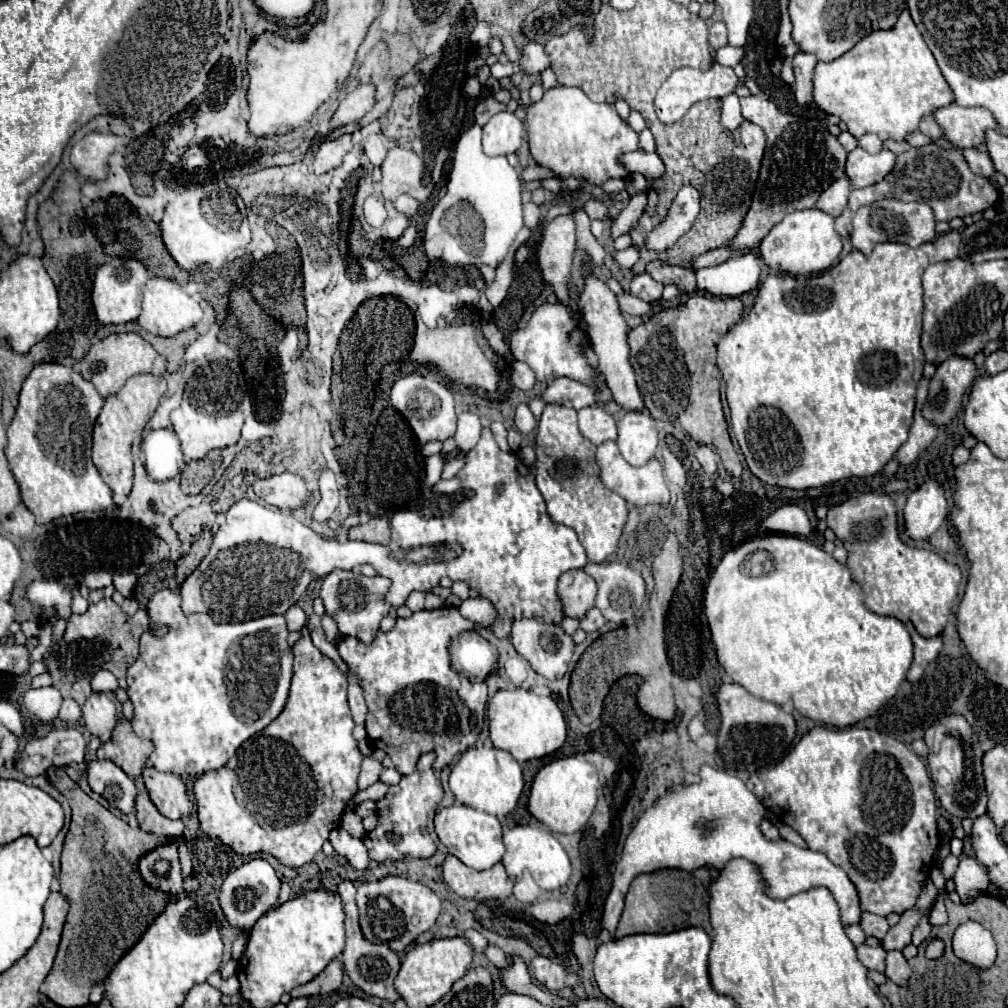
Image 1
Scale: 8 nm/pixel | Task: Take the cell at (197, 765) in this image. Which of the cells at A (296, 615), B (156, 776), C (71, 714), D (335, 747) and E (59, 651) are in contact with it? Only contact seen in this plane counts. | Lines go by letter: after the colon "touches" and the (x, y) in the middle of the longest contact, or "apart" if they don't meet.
A: touches (285, 623)
B: touches (169, 771)
C: apart
D: touches (283, 706)
E: touches (139, 640)

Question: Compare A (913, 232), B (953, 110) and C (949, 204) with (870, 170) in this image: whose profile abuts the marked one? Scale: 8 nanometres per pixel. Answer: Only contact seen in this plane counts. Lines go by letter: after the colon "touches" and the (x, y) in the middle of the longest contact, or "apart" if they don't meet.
A: apart
B: apart
C: touches (879, 180)

